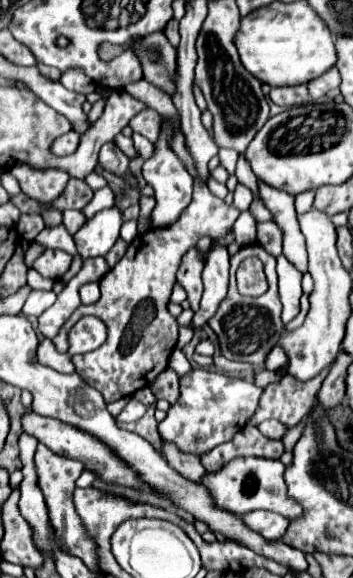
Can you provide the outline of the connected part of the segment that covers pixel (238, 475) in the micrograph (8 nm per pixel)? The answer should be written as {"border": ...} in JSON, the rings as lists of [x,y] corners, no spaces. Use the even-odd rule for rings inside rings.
{"border":[[[248,456],[248,458],[234,458],[216,472],[206,472],[198,484],[202,484],[210,492],[214,506],[226,512],[244,514],[252,510],[272,510],[292,520],[298,518],[302,510],[300,504],[294,504],[286,498],[286,486],[282,474],[284,474],[284,464],[280,460]]]}

